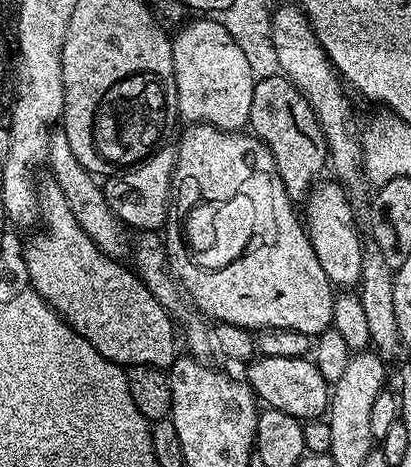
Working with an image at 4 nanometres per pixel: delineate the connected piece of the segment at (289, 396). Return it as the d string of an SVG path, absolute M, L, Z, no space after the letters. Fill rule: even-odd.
M259 355L246 366L246 369L247 384L266 408L285 411L285 415L293 415L304 423L322 418L328 412L332 390L325 375L317 371L314 360L307 357L277 359Z

